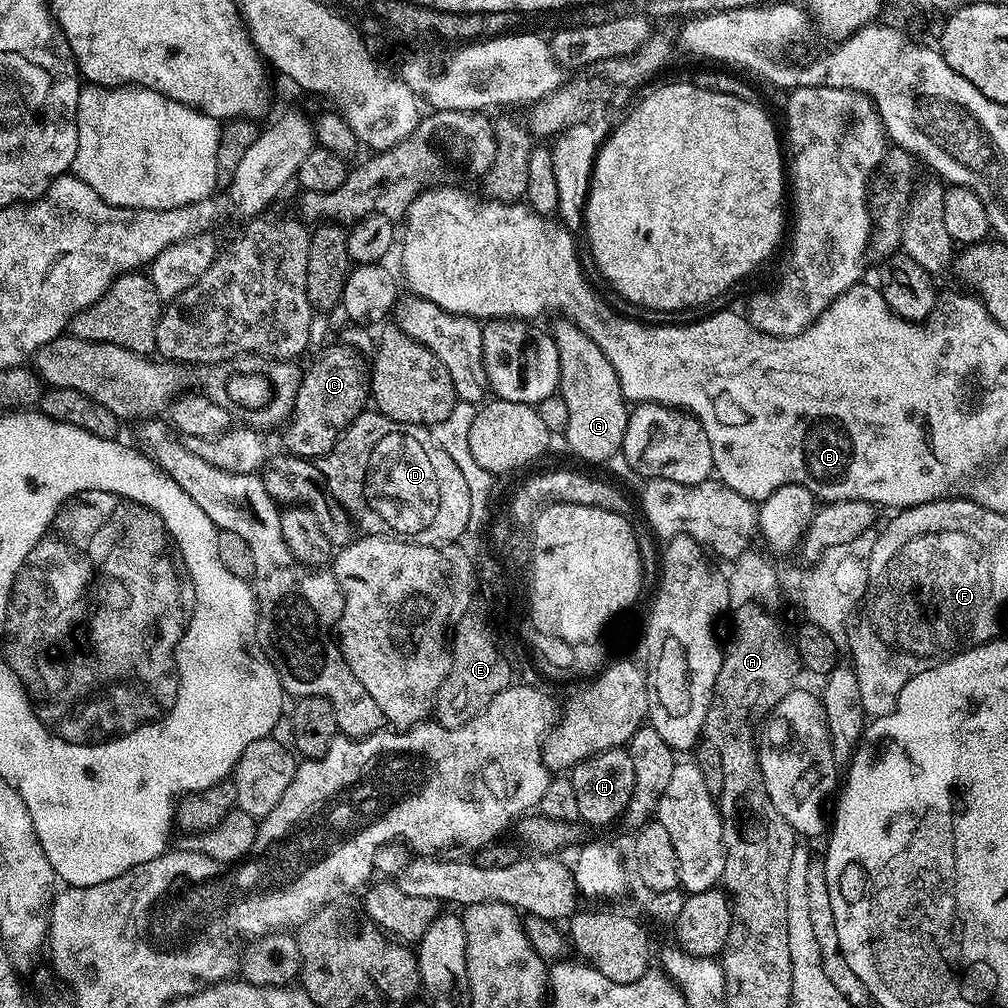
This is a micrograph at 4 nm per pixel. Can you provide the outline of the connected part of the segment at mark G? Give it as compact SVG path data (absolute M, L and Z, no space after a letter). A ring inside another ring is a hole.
M560 318L550 335L558 346L560 359L559 396L566 402L568 421L562 433L572 452L584 460L606 462L619 453L626 434L629 401L624 399L618 374L606 354L571 319Z

